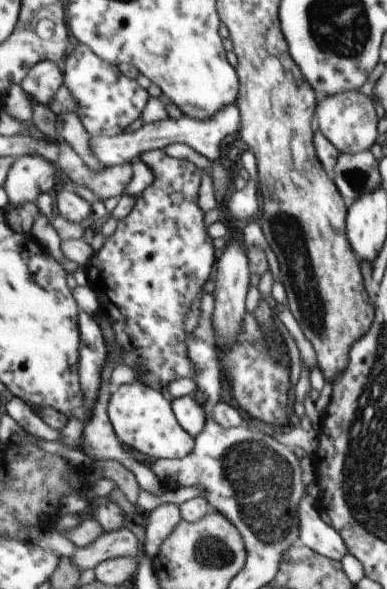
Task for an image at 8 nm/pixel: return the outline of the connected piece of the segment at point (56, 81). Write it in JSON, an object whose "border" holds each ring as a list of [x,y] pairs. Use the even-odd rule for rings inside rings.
{"border":[[[43,59],[37,65],[33,65],[27,72],[20,86],[25,93],[33,99],[35,104],[55,106],[55,93],[63,84],[63,72],[61,65],[56,62]]]}

